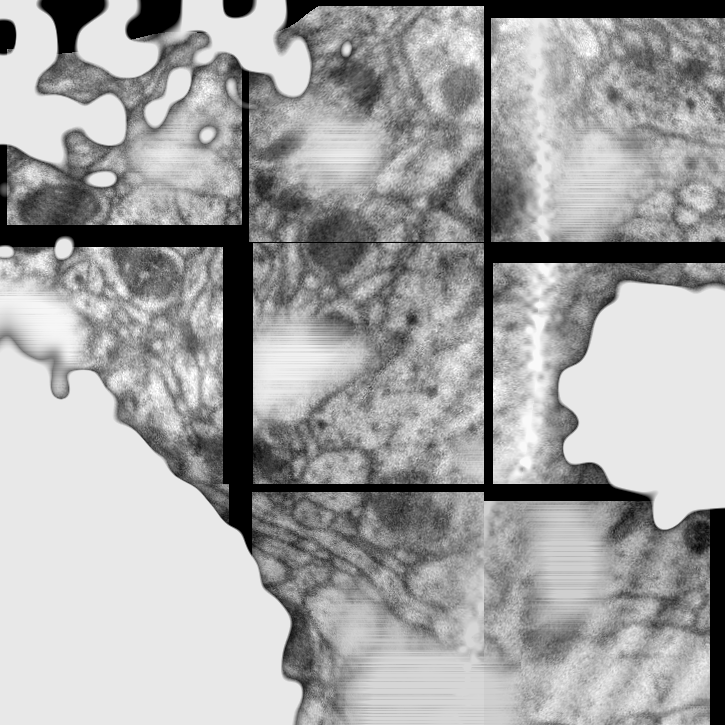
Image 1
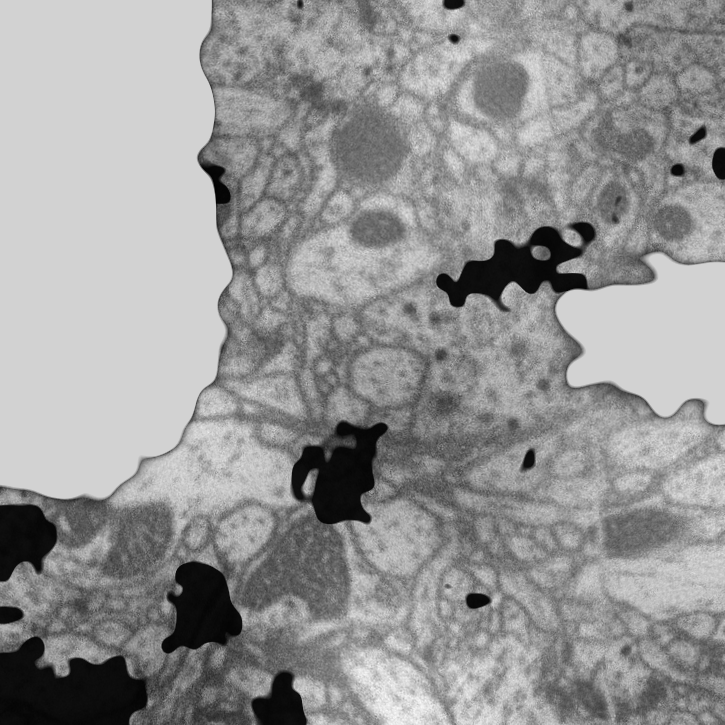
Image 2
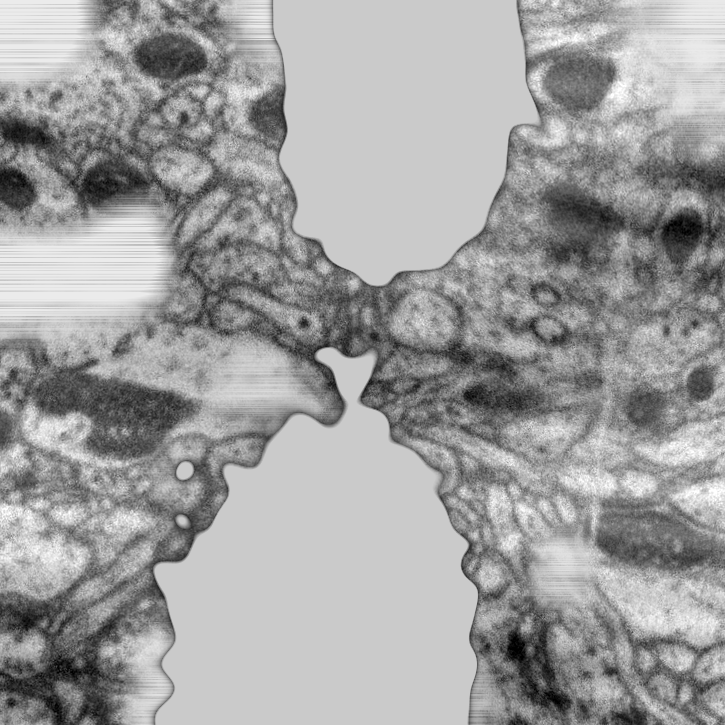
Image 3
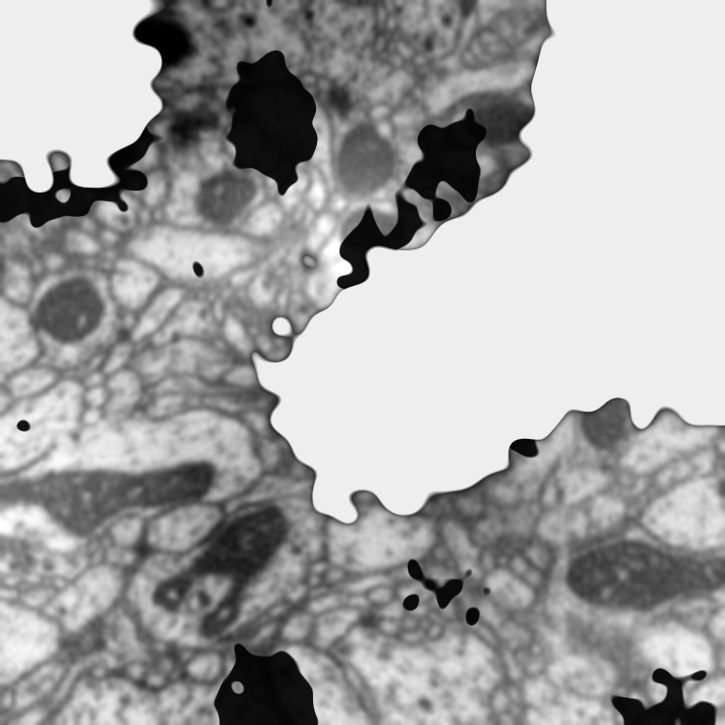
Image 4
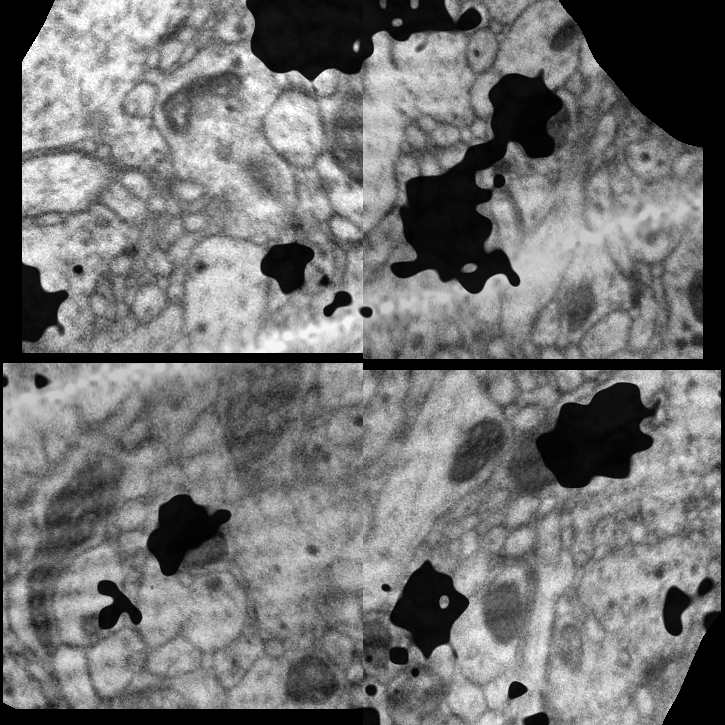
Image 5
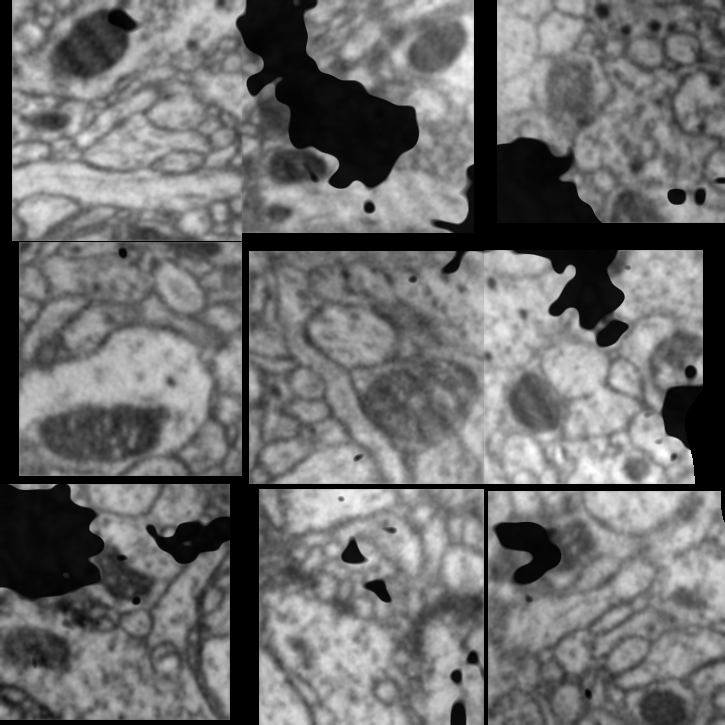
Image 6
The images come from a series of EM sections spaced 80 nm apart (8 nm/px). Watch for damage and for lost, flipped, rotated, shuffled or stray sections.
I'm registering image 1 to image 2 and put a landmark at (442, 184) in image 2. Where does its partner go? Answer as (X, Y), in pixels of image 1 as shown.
(408, 279)

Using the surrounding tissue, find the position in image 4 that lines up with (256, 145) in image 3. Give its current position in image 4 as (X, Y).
(197, 239)

